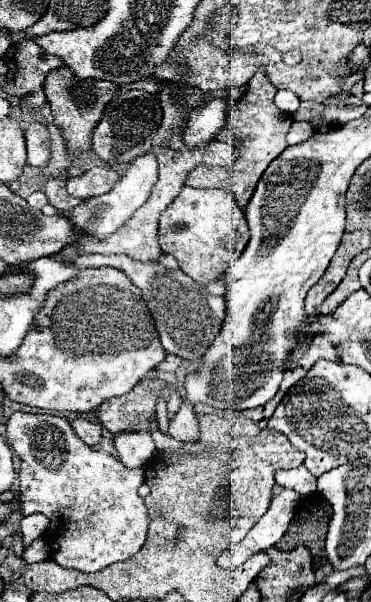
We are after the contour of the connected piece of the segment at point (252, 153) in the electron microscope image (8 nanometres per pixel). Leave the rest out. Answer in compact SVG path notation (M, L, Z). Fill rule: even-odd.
M264 70L256 72L256 76L248 82L246 94L242 100L230 106L228 110L228 124L216 134L216 140L230 142L238 150L238 160L230 166L196 166L186 176L186 186L192 188L220 188L230 194L234 194L240 208L246 208L262 172L268 168L268 164L288 146L286 144L286 132L292 124L292 116L284 114L274 106L274 94L276 88L266 78Z

